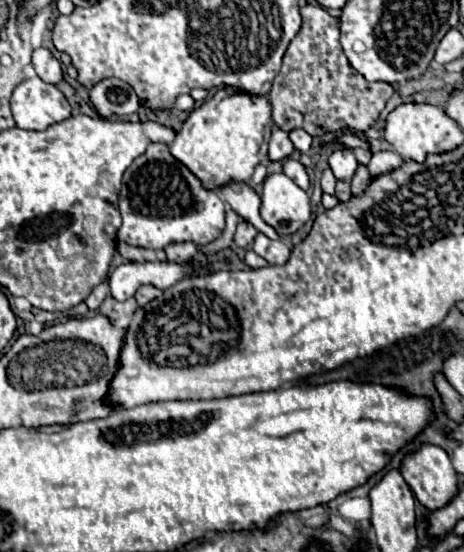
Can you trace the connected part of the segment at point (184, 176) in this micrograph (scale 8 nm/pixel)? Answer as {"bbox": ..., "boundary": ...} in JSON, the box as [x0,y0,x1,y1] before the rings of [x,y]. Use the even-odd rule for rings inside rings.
{"bbox":[118,144,224,248],"boundary":[[[152,144],[152,148],[136,158],[124,172],[120,214],[122,226],[118,230],[118,240],[140,248],[164,248],[170,242],[184,240],[208,244],[224,230],[224,204],[218,194],[204,190],[200,180],[196,180],[196,176],[168,152],[166,144]]]}

